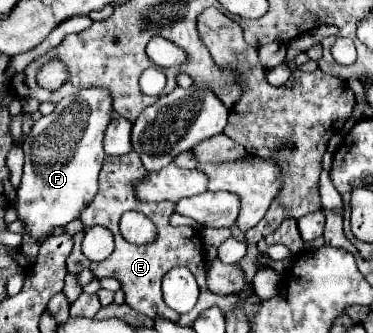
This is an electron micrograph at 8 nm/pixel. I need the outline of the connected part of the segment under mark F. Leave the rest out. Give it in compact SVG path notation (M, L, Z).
M89 87L81 95L65 97L57 103L51 115L43 115L25 137L23 179L17 189L17 219L23 223L23 233L41 243L49 239L53 229L65 227L81 215L81 209L97 195L97 177L103 153L103 133L113 113L109 89Z

